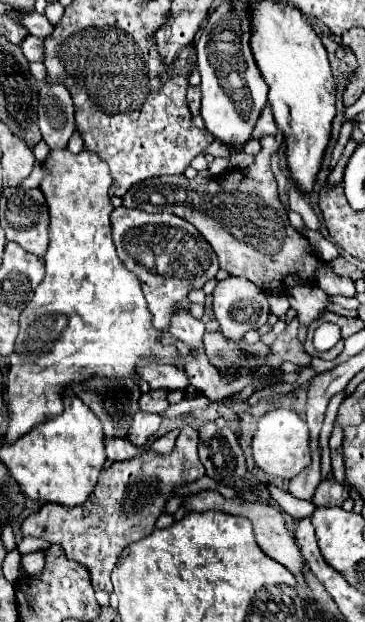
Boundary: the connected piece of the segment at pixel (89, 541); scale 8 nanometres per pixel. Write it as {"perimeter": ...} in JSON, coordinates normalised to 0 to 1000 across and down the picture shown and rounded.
{"perimeter":[[[504,686],[482,706],[482,719],[466,732],[427,732],[400,725],[356,741],[307,744],[307,751],[274,760],[274,770],[236,809],[208,815],[126,809],[110,822],[88,825],[60,841],[60,860],[115,863],[164,876],[186,899],[203,899],[241,912],[258,947],[307,953],[307,912],[329,886],[422,854],[427,834],[444,828],[449,809],[466,802],[466,789],[510,773],[537,773],[559,764],[559,748],[542,738],[542,693]]]}

